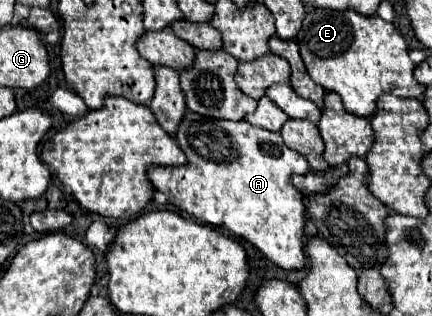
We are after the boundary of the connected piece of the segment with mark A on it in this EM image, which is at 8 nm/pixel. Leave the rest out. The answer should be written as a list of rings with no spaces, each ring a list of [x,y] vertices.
[[[187,112],[175,136],[189,164],[149,168],[153,186],[167,194],[179,210],[195,216],[201,224],[233,232],[251,242],[283,270],[301,270],[307,264],[303,232],[307,210],[303,194],[291,184],[291,176],[307,174],[307,158],[287,148],[281,134],[261,130],[249,122],[207,120]]]

